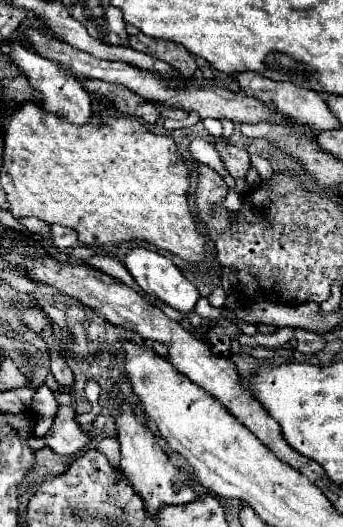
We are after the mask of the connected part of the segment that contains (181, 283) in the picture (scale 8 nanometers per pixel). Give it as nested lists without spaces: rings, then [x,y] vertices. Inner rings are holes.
[[[133,247],[133,249],[129,249],[125,253],[125,261],[123,263],[125,263],[125,267],[129,269],[129,273],[133,275],[133,279],[139,283],[139,287],[145,293],[161,299],[163,303],[171,305],[173,309],[189,313],[189,311],[193,311],[197,299],[201,297],[199,291],[197,291],[197,287],[177,269],[177,265],[169,257],[165,257],[161,253],[155,253],[155,251],[145,249],[145,247]]]

